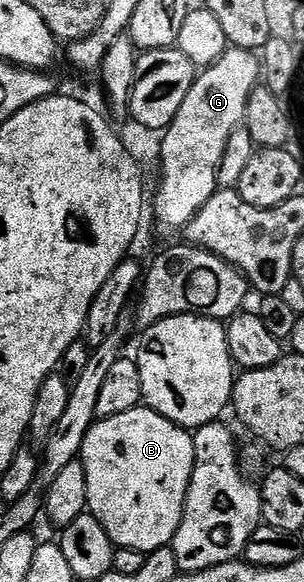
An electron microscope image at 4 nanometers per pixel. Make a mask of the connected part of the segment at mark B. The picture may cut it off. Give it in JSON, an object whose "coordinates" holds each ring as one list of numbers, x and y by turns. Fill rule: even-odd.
{"coordinates":[[145,405,128,409,128,413,95,421,92,429,88,429,88,437,84,437,80,458,88,473,89,514,95,515,100,525,104,525,115,548,127,547,149,553,173,544,194,472,194,437,187,428,179,427]]}

